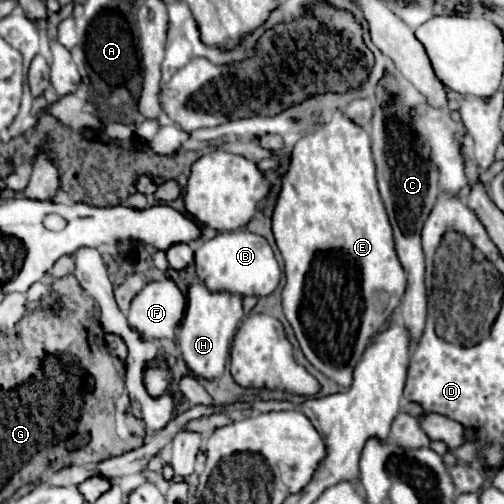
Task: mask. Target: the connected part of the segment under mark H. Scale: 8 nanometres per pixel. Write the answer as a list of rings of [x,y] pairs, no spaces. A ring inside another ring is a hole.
[[[194,282],[188,290],[188,306],[182,320],[180,336],[178,336],[178,348],[180,354],[188,366],[188,370],[206,380],[216,380],[222,376],[228,360],[228,346],[230,338],[234,336],[236,328],[240,326],[240,320],[244,318],[242,298],[228,292],[210,292],[204,284]]]

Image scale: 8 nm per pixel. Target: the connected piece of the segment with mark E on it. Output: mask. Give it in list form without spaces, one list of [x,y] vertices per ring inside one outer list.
[[[334,112],[332,120],[328,124],[318,126],[314,132],[306,134],[302,140],[298,140],[294,144],[290,170],[282,180],[282,192],[280,192],[280,198],[278,198],[274,216],[272,216],[272,230],[274,230],[278,250],[284,258],[286,284],[284,284],[284,290],[282,290],[282,306],[284,306],[284,314],[286,314],[288,322],[294,328],[294,334],[300,342],[300,348],[302,348],[304,356],[312,362],[312,366],[316,366],[324,376],[328,376],[330,380],[334,380],[336,384],[340,384],[344,388],[350,388],[354,366],[358,364],[360,356],[364,354],[364,348],[368,348],[368,340],[372,340],[372,336],[376,336],[376,332],[380,332],[380,328],[384,328],[386,318],[392,320],[394,310],[398,308],[398,304],[404,296],[404,288],[406,288],[404,268],[402,268],[402,264],[396,256],[396,246],[394,246],[394,240],[392,240],[392,226],[388,224],[388,214],[384,212],[384,202],[380,200],[380,192],[376,188],[376,166],[374,166],[374,160],[372,160],[370,138],[368,138],[364,128],[350,122],[342,112]]]

